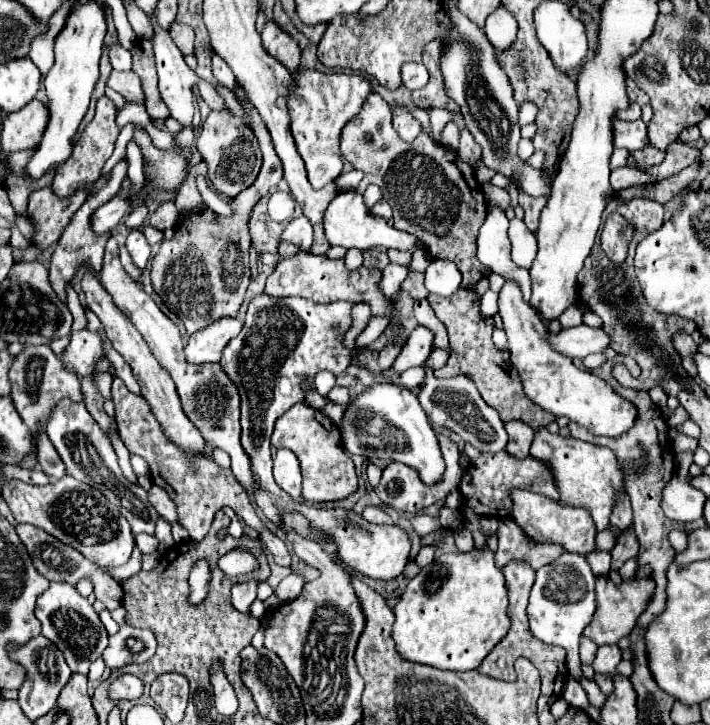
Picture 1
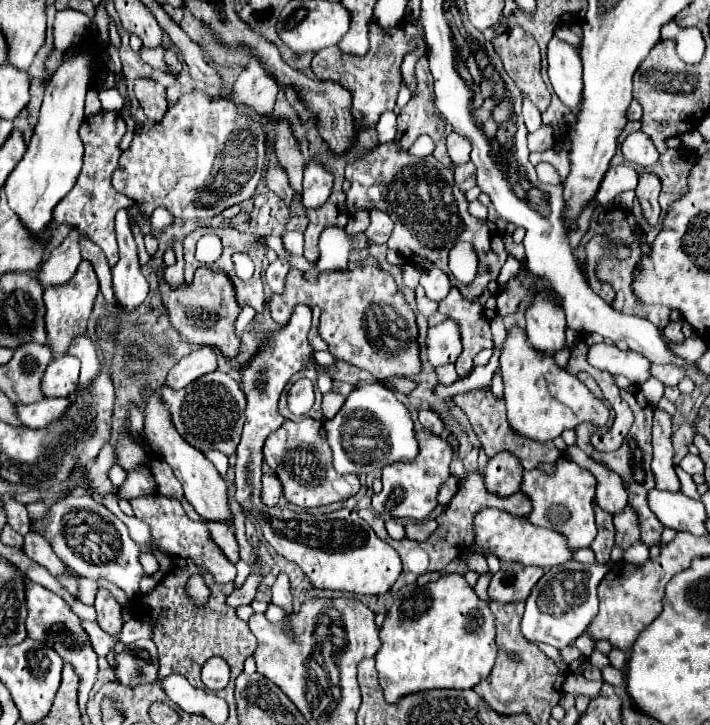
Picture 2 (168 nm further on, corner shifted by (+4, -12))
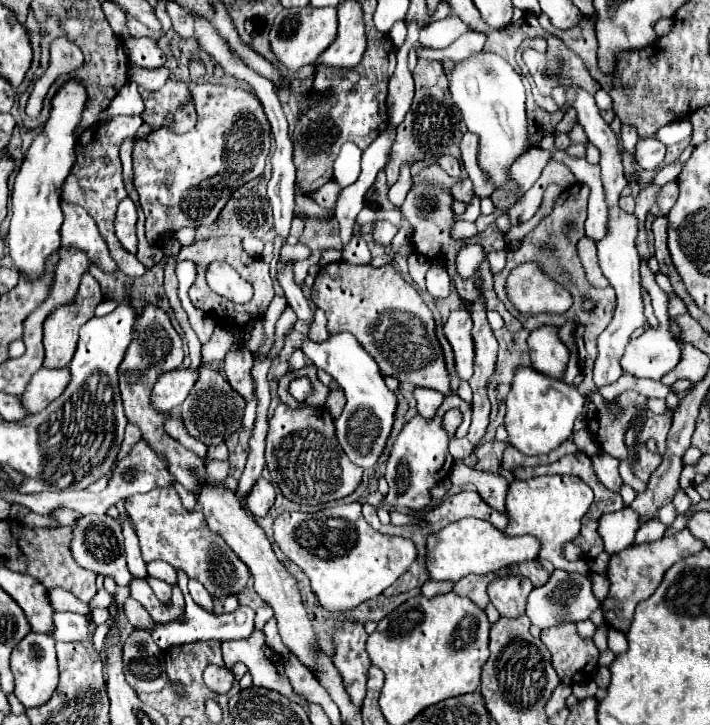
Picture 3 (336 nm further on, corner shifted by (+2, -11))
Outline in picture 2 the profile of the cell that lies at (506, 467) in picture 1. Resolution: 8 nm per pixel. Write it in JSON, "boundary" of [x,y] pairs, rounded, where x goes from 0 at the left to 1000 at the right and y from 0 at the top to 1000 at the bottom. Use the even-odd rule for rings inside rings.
{"boundary":[[[668,651],[665,657],[659,657],[659,659],[651,665],[648,676],[645,676],[642,684],[634,690],[631,703],[625,703],[620,712],[614,712],[614,717],[617,717],[617,731],[614,731],[614,734],[608,737],[608,742],[600,745],[600,748],[580,748],[580,745],[572,745],[572,742],[569,742],[569,745],[552,745],[552,742],[546,739],[544,728],[541,728],[538,714],[535,714],[530,706],[524,706],[524,703],[504,703],[507,714],[515,717],[515,720],[524,726],[524,731],[530,734],[530,739],[532,739],[532,742],[541,742],[544,748],[549,748],[549,750],[563,761],[563,767],[566,767],[566,772],[569,772],[569,786],[566,786],[563,797],[555,803],[555,808],[549,811],[549,817],[558,817],[558,814],[563,814],[566,808],[586,803],[589,789],[575,789],[575,786],[572,786],[572,767],[575,767],[575,761],[577,761],[580,756],[592,756],[592,759],[597,759],[597,761],[603,764],[603,781],[600,781],[597,789],[611,789],[611,786],[620,789],[620,786],[625,786],[625,783],[639,772],[639,767],[645,764],[645,756],[651,756],[651,750],[662,750],[662,745],[668,742],[668,728],[665,728],[665,714],[668,714],[668,709],[676,706],[679,701],[687,701],[687,698],[696,698],[696,701],[701,701],[701,703],[718,706],[718,709],[724,709],[724,712],[741,712],[741,709],[746,709],[746,692],[744,692],[744,687],[741,687],[735,679],[727,679],[727,681],[721,681],[721,684],[715,684],[715,687],[701,687],[701,684],[690,681],[690,679],[682,673],[679,651]]]}

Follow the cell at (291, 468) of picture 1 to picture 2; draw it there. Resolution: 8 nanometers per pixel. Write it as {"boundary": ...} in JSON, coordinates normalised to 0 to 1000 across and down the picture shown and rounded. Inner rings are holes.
{"boundary":[[[369,657],[369,692],[375,698],[389,698],[397,681],[397,668],[389,657]]]}

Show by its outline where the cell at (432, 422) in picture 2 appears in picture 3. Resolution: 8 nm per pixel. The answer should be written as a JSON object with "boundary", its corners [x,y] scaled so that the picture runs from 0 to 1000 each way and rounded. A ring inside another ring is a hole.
{"boundary":[[[586,537],[583,545],[586,545],[586,553],[589,553],[586,561],[589,561],[592,572],[600,581],[608,581],[608,575],[614,572],[614,567],[617,567],[625,545],[620,539],[608,539],[608,537]]]}

